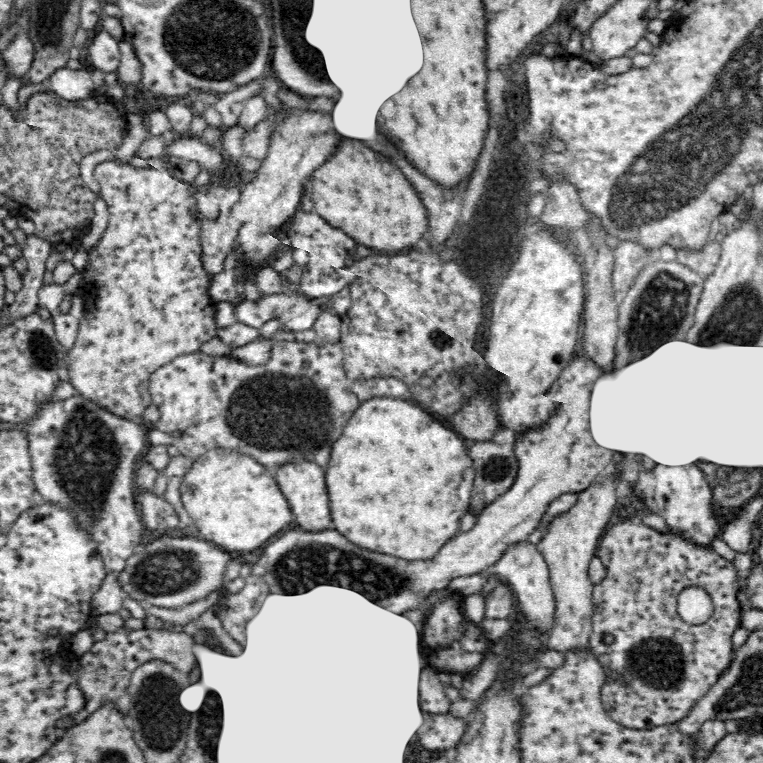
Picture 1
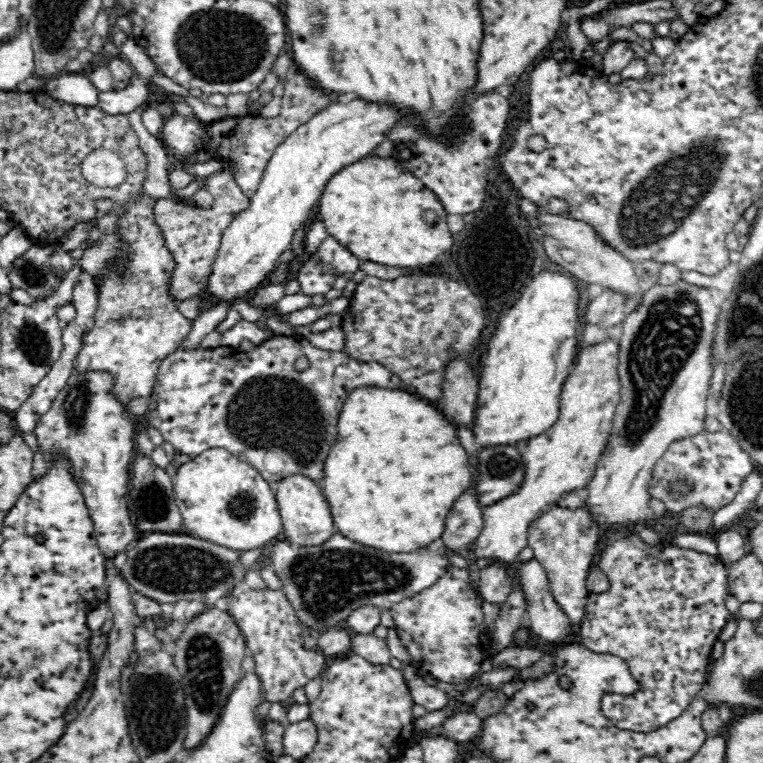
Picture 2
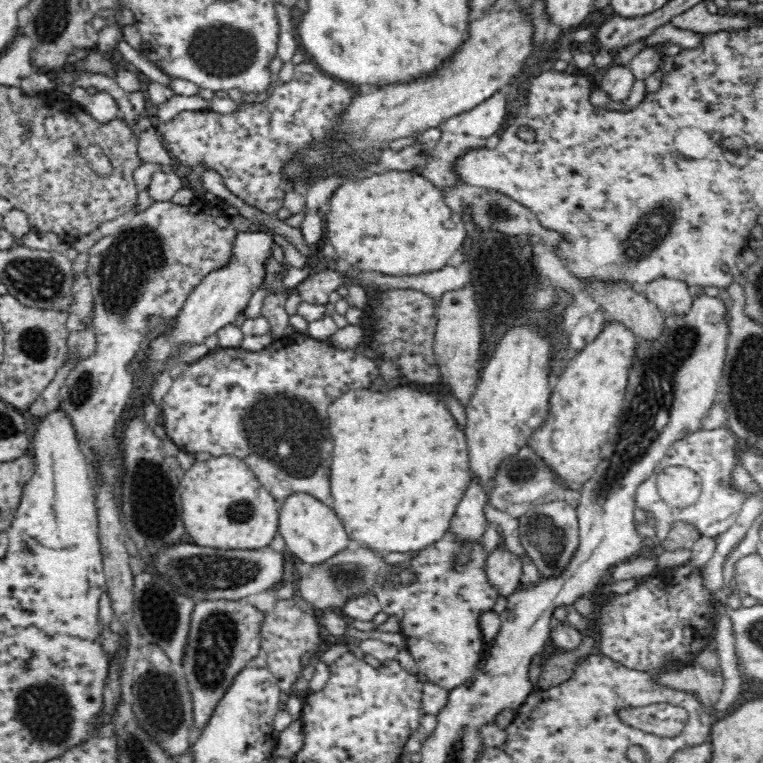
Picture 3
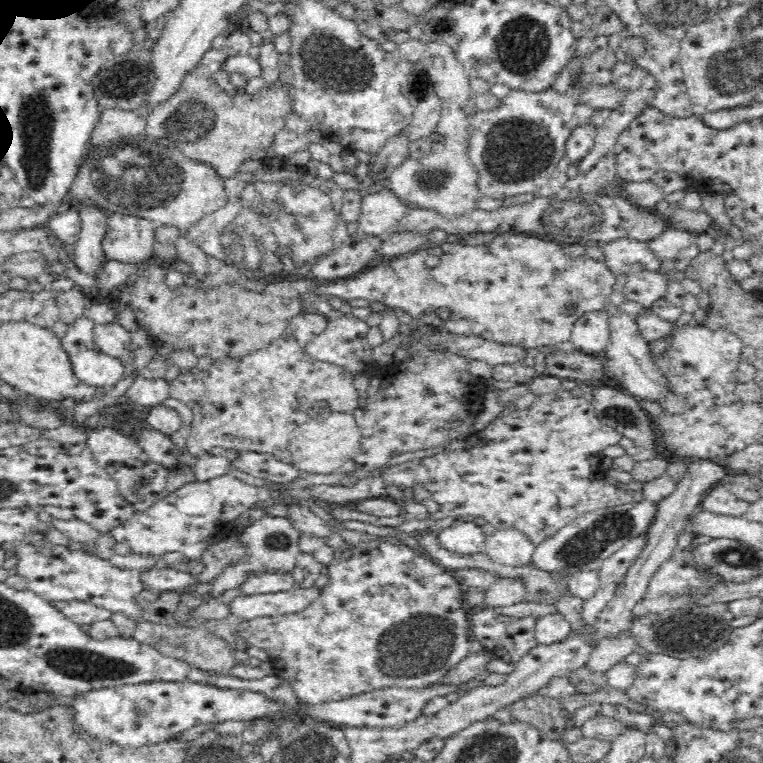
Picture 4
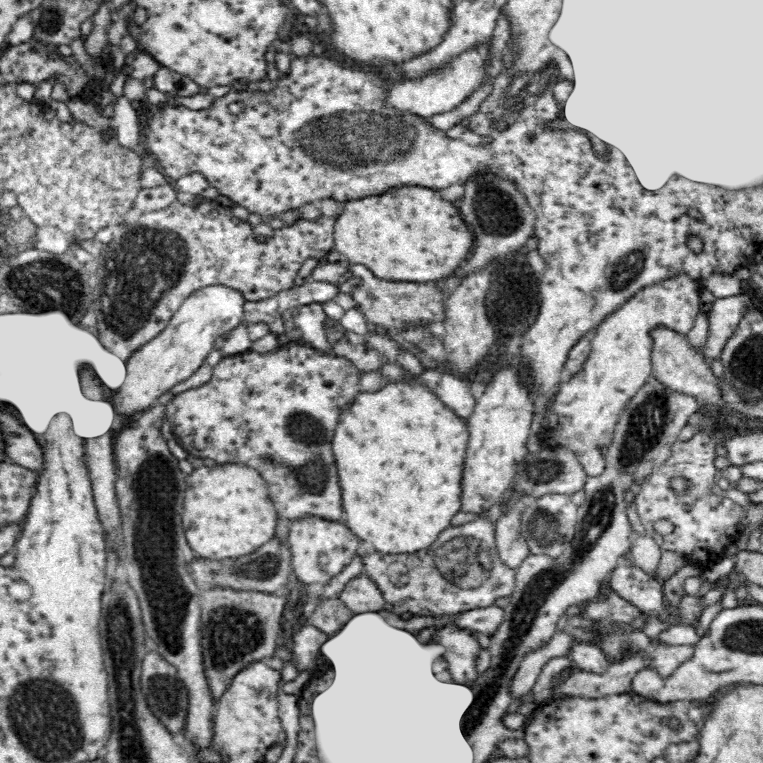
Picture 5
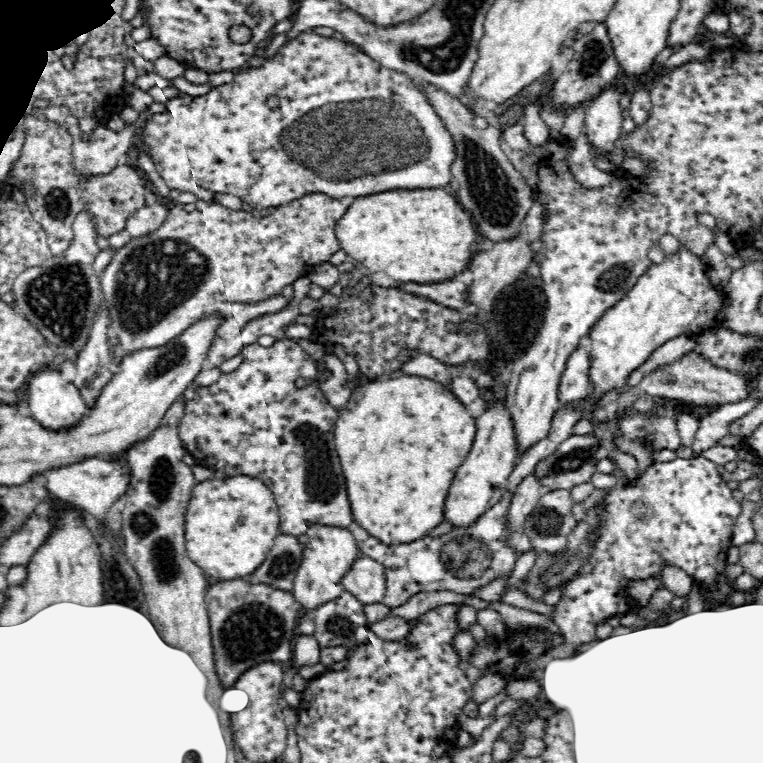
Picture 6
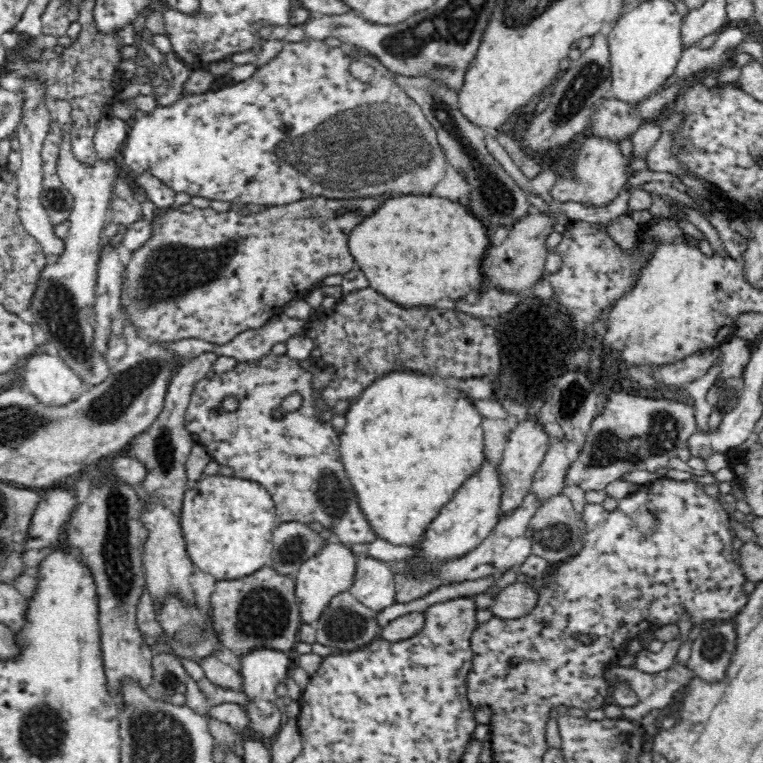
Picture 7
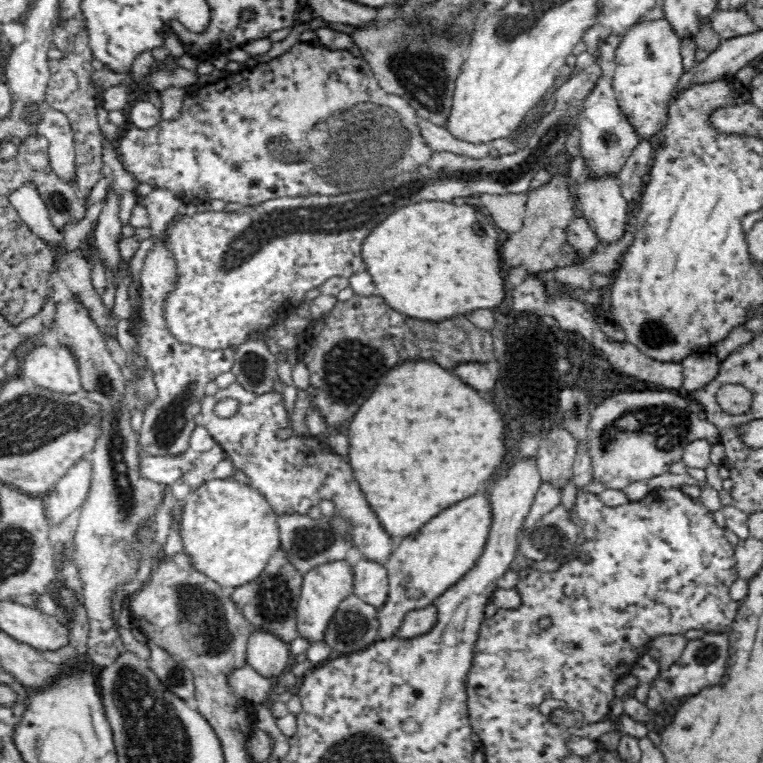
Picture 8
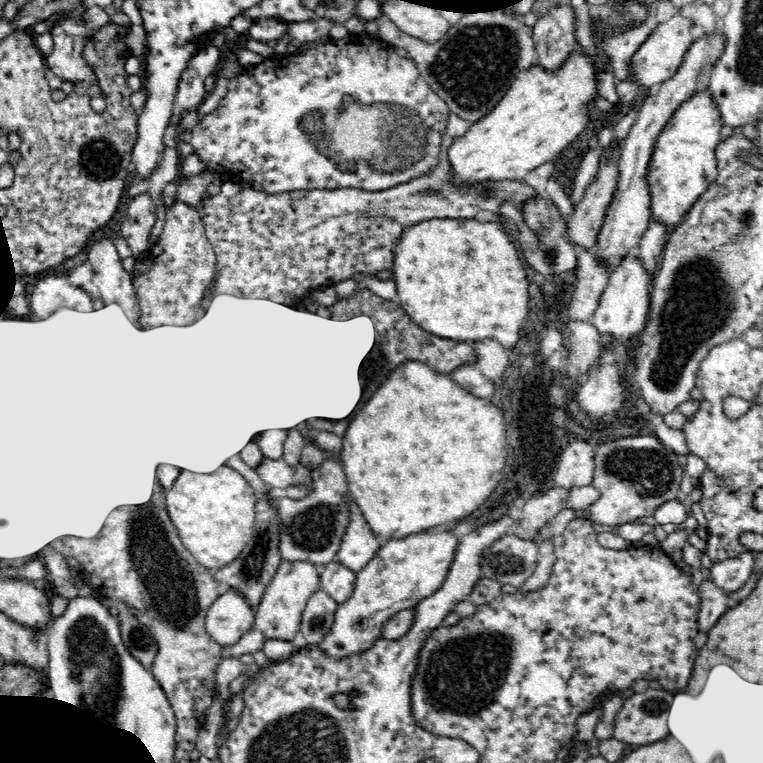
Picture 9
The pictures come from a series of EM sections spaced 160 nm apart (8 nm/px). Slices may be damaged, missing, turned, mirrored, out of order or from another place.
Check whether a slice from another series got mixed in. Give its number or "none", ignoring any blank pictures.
4

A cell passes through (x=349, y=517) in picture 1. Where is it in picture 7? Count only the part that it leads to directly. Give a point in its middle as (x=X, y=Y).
(x=409, y=443)

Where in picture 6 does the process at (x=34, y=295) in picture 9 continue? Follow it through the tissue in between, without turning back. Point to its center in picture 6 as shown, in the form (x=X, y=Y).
(x=57, y=403)

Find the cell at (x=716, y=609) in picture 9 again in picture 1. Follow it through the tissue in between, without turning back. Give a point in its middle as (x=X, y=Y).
(x=762, y=593)

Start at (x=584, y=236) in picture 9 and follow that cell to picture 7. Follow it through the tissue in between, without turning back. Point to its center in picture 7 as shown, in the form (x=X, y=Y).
(x=517, y=265)

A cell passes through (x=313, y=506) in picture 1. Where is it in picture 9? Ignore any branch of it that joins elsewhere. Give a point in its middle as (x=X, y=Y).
(x=279, y=616)

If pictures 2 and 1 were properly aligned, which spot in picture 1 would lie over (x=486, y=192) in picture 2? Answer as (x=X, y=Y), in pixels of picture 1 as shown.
(x=478, y=188)

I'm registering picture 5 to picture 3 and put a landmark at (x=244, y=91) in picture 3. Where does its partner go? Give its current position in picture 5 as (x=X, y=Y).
(x=244, y=91)

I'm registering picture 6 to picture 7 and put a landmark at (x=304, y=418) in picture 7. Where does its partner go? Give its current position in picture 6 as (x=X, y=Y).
(x=301, y=412)

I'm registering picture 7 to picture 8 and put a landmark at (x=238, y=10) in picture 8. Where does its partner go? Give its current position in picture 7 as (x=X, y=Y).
(x=238, y=10)

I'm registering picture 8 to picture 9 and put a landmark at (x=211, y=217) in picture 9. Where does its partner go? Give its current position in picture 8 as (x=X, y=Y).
(x=187, y=246)

